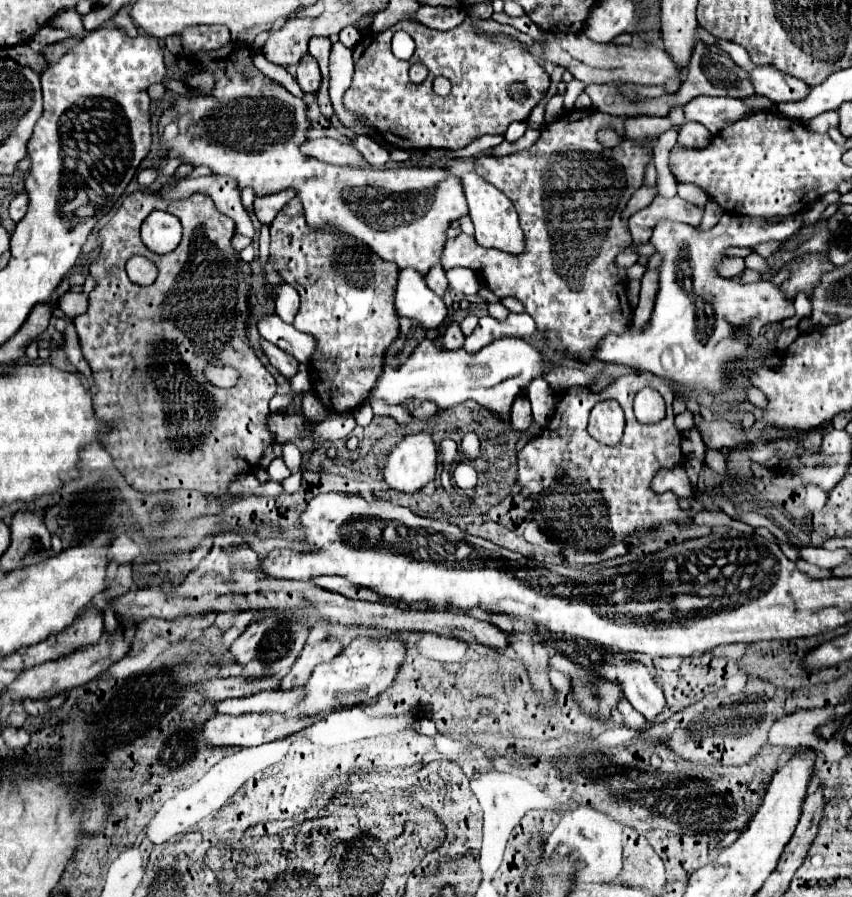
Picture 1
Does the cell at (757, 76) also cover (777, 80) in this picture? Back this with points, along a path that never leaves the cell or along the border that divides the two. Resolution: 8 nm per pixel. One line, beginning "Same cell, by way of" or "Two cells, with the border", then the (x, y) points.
Same cell, by way of (767, 78)

